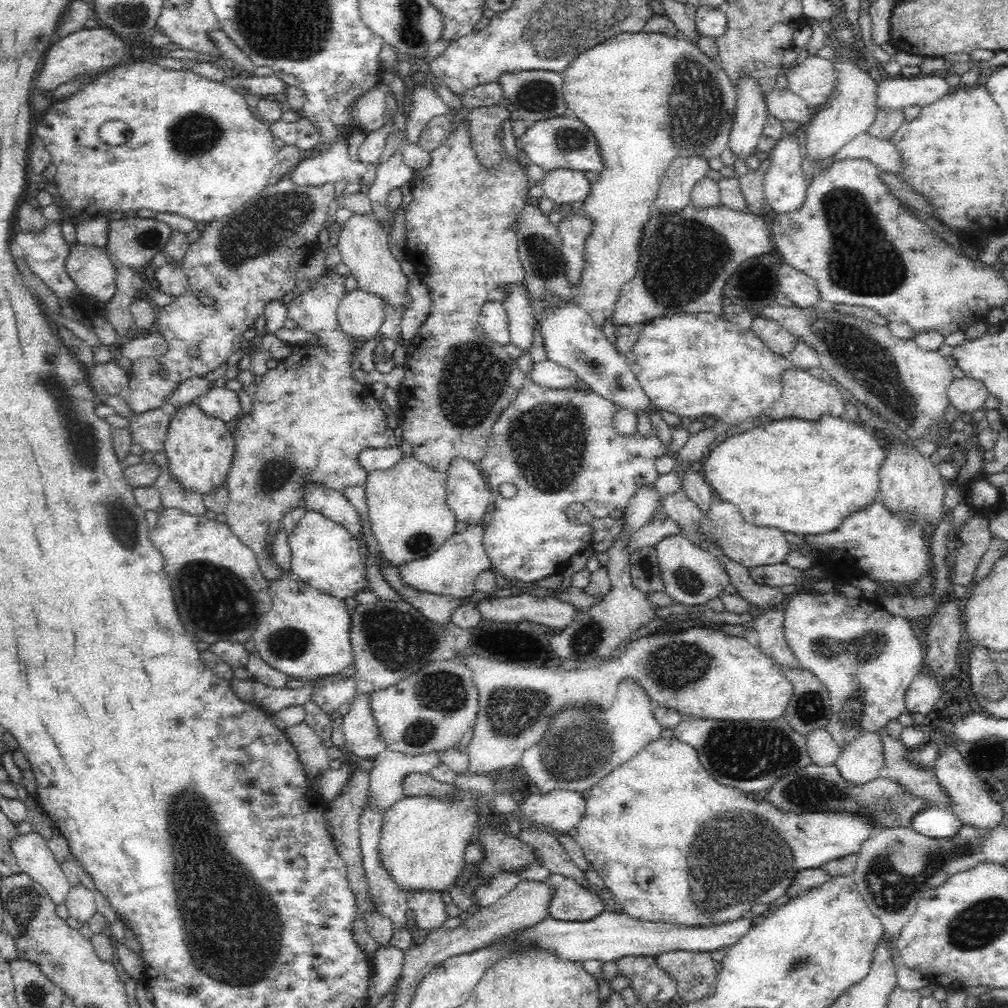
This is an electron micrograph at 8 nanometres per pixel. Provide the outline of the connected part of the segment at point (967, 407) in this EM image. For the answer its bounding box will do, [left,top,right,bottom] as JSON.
[947,377,988,414]

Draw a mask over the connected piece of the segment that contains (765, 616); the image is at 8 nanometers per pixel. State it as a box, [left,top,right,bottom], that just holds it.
[752,608,805,669]

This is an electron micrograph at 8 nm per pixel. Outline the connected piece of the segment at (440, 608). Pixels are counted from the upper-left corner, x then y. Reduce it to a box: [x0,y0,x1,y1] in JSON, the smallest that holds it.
[385,569,468,624]

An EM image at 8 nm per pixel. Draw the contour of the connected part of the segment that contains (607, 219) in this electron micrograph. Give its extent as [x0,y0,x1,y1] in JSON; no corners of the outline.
[561,32,738,328]

